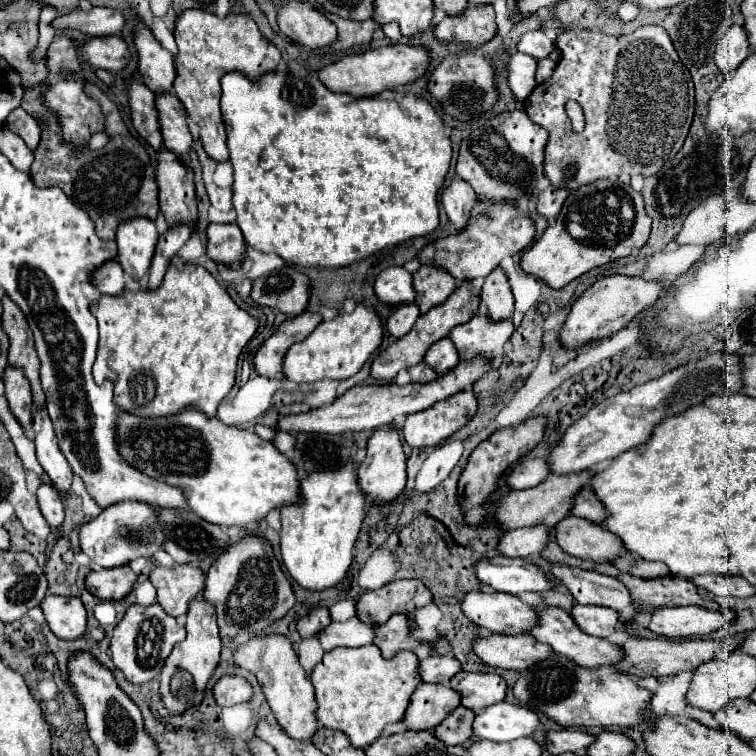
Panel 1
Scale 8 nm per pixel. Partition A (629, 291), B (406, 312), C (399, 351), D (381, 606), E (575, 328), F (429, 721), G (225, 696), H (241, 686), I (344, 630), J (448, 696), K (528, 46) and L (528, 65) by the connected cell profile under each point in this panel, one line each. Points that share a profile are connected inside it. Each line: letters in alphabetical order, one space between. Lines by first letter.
A E
B
C
D
F J
G H
I
K
L

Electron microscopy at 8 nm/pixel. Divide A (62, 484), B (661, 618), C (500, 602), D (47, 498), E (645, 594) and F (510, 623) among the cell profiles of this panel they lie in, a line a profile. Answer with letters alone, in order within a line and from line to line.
A
B
C F
D
E

